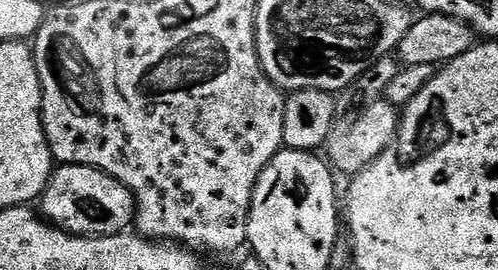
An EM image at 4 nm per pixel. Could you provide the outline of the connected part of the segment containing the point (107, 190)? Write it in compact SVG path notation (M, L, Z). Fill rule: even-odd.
M57 165L38 206L47 221L69 234L123 234L133 225L136 217L133 194L121 182L114 180L114 176L89 166Z

